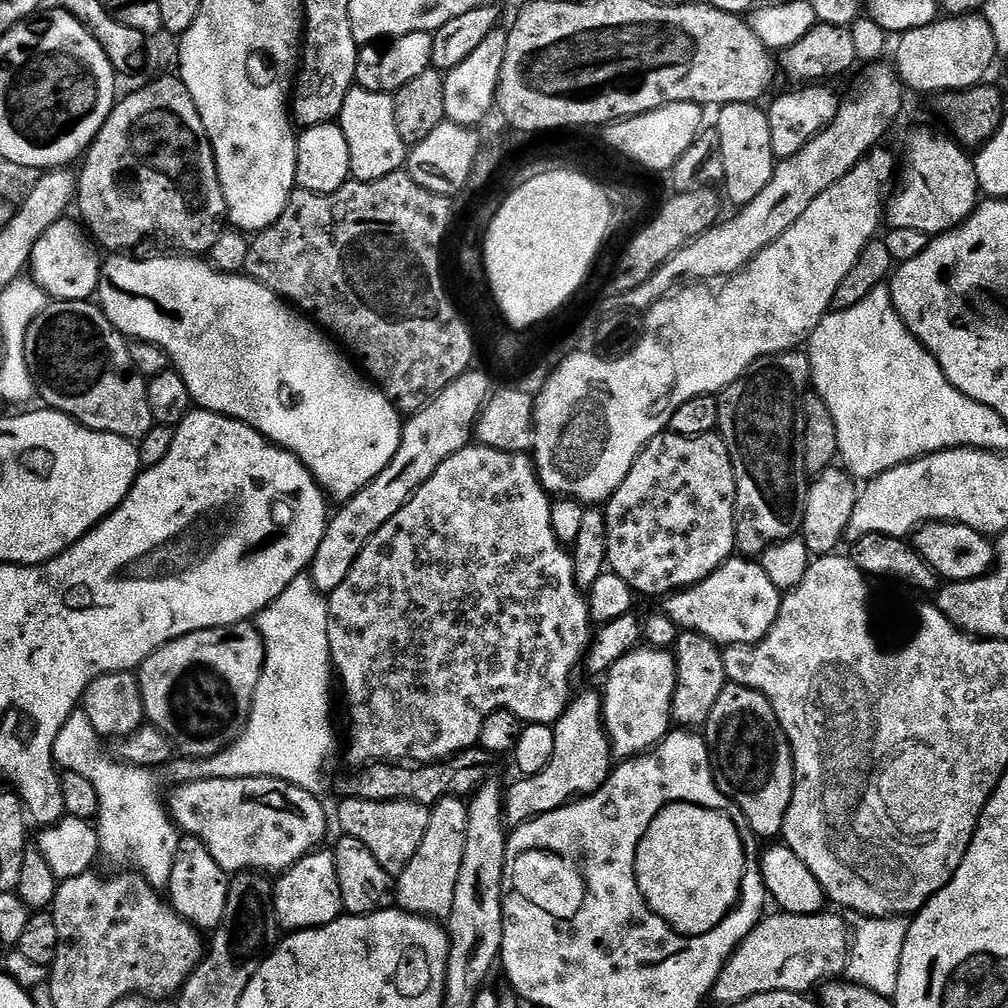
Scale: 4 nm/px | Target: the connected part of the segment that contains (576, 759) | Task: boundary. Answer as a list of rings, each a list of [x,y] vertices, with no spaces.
[[[599,692],[577,695],[558,721],[556,753],[552,761],[534,776],[524,776],[507,791],[506,804],[516,808],[520,818],[553,812],[577,798],[597,792],[609,778],[614,767],[614,744],[606,731],[605,701]]]

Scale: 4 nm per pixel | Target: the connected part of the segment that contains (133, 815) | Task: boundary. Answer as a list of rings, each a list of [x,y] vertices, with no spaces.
[[[79,708],[72,712],[70,719],[67,720],[66,726],[59,731],[59,736],[55,742],[55,758],[57,765],[69,772],[77,772],[94,786],[96,797],[99,800],[101,809],[106,813],[118,812],[120,830],[122,836],[135,860],[142,868],[143,875],[149,883],[155,887],[162,888],[171,881],[173,864],[180,853],[180,841],[182,834],[179,825],[168,816],[168,812],[160,798],[160,784],[155,771],[148,770],[140,773],[137,767],[126,762],[115,760],[112,762],[105,748],[102,747],[103,739],[92,719],[85,709]]]

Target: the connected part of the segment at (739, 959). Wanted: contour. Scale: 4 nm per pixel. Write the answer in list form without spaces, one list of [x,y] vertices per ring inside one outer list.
[[[829,912],[765,915],[724,965],[716,979],[714,996],[728,1006],[735,1006],[754,994],[774,990],[807,993],[816,980],[831,981],[836,978],[831,976],[841,975],[850,957],[850,928],[844,925],[842,917],[831,916]]]

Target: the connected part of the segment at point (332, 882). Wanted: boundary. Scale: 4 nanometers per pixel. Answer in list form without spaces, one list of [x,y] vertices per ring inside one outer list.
[[[332,850],[324,851],[309,852],[275,881],[276,916],[280,920],[281,929],[299,930],[328,924],[345,911],[344,896],[340,893],[342,873],[340,865],[336,863],[336,853]]]

